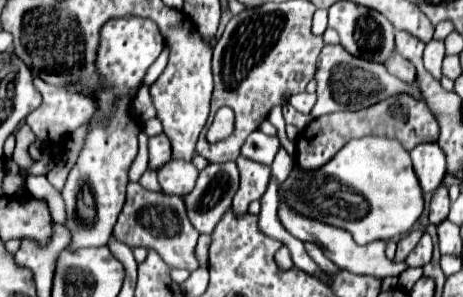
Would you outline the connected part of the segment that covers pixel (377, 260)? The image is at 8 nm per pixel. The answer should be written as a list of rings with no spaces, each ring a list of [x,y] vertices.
[[[280,203],[278,215],[280,215],[280,221],[288,233],[292,233],[296,239],[300,239],[304,243],[320,245],[324,249],[326,257],[344,271],[350,271],[354,275],[372,275],[378,279],[386,279],[386,277],[398,277],[402,271],[408,269],[406,261],[396,263],[384,255],[384,247],[386,247],[384,241],[376,241],[376,243],[368,243],[368,245],[360,247],[354,243],[354,239],[352,239],[352,235],[348,235],[348,231],[340,231],[336,227],[316,223],[314,219],[300,219],[300,215],[292,215],[292,211],[288,211],[288,207],[284,207],[284,203]]]

